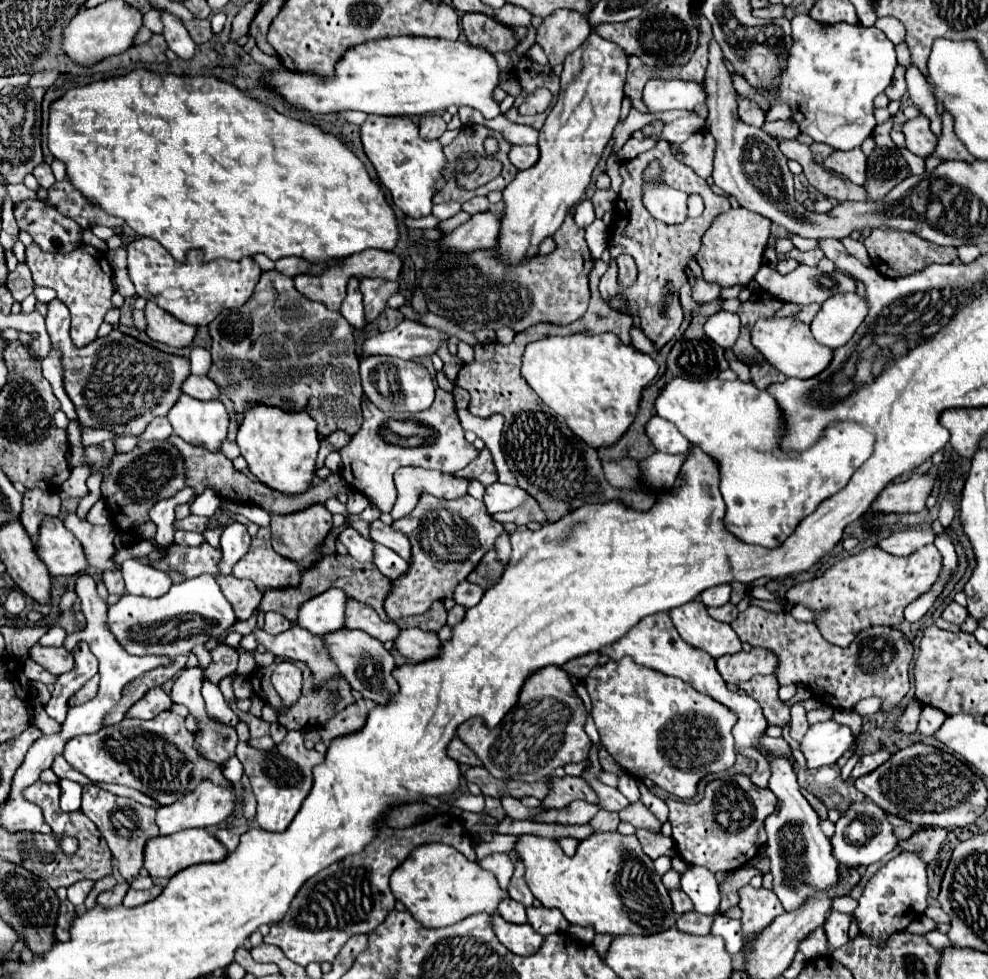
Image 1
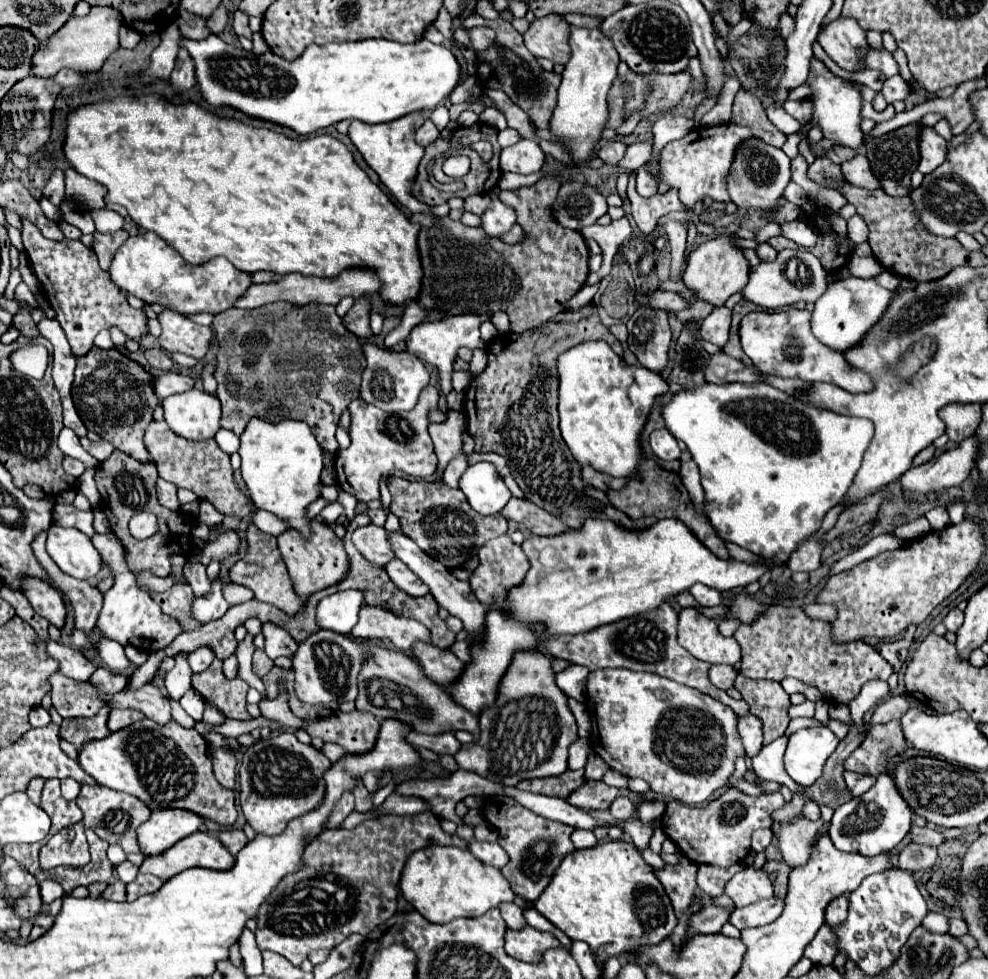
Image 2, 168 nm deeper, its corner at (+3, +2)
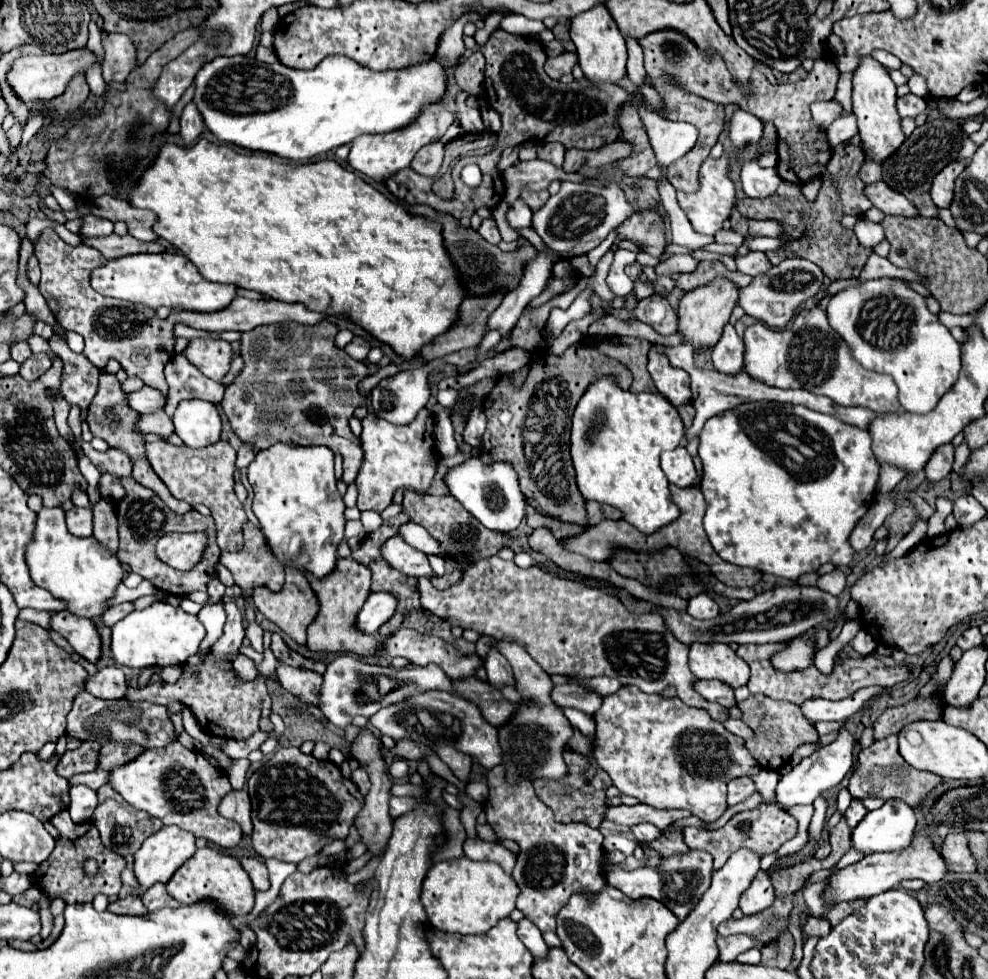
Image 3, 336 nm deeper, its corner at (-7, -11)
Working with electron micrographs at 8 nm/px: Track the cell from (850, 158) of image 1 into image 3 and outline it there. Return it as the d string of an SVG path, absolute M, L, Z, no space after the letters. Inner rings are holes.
M883 182L867 184L863 192L873 202L873 206L885 214L899 214L899 216L915 216L917 214L915 206L911 206L911 202L907 198L903 198L903 194L891 190Z

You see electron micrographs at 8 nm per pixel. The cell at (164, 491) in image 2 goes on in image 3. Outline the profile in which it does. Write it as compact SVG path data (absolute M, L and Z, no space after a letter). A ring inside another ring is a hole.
M101 372L99 374L99 388L97 388L97 394L89 406L89 412L87 412L87 424L91 428L91 434L95 438L101 438L105 440L111 448L119 448L123 450L131 460L133 460L133 478L137 482L141 482L143 486L151 488L155 494L159 494L159 498L163 498L163 502L171 508L173 514L177 516L183 516L191 510L191 506L183 500L177 500L173 498L173 494L167 490L167 486L163 486L161 478L151 470L151 466L147 464L147 458L145 458L145 442L143 442L143 432L139 432L137 428L137 422L139 422L139 412L135 412L133 408L127 406L127 392L123 392L121 388L121 382L117 380L115 374L111 372Z

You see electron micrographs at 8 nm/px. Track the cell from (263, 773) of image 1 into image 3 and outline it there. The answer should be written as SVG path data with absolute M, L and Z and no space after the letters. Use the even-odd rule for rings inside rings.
M299 748L275 750L249 778L249 796L253 804L253 848L263 858L295 862L315 856L325 844L347 838L365 798L357 786L343 778L339 766L329 760L317 760Z

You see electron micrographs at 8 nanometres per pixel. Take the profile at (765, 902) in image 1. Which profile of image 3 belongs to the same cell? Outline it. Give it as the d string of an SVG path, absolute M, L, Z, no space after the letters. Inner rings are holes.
M759 870L751 886L741 894L739 908L743 914L759 914L767 908L771 908L775 902L775 888L771 884L771 876L765 870Z

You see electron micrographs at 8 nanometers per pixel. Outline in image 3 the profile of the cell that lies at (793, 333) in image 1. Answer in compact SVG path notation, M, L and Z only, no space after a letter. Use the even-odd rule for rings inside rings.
M817 306L813 310L801 310L793 322L779 330L779 328L769 328L761 322L749 326L743 334L745 340L745 370L747 374L755 374L755 378L767 382L769 386L779 386L779 388L803 388L813 394L829 396L835 400L839 406L863 406L873 412L897 412L899 400L897 400L897 386L887 378L885 374L875 374L869 370L863 370L853 358L851 352L847 350L847 344L831 330L827 322L827 314Z

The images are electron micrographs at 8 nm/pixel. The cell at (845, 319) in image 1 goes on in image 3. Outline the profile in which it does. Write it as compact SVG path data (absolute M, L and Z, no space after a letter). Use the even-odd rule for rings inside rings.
M881 278L845 288L831 298L827 306L827 318L829 318L829 326L843 338L853 358L865 370L887 374L895 380L899 388L899 402L907 412L927 414L929 410L933 410L939 398L951 388L951 382L955 382L955 378L959 376L961 370L959 342L937 320L937 316L927 310L925 298L903 284L893 284L889 278Z

